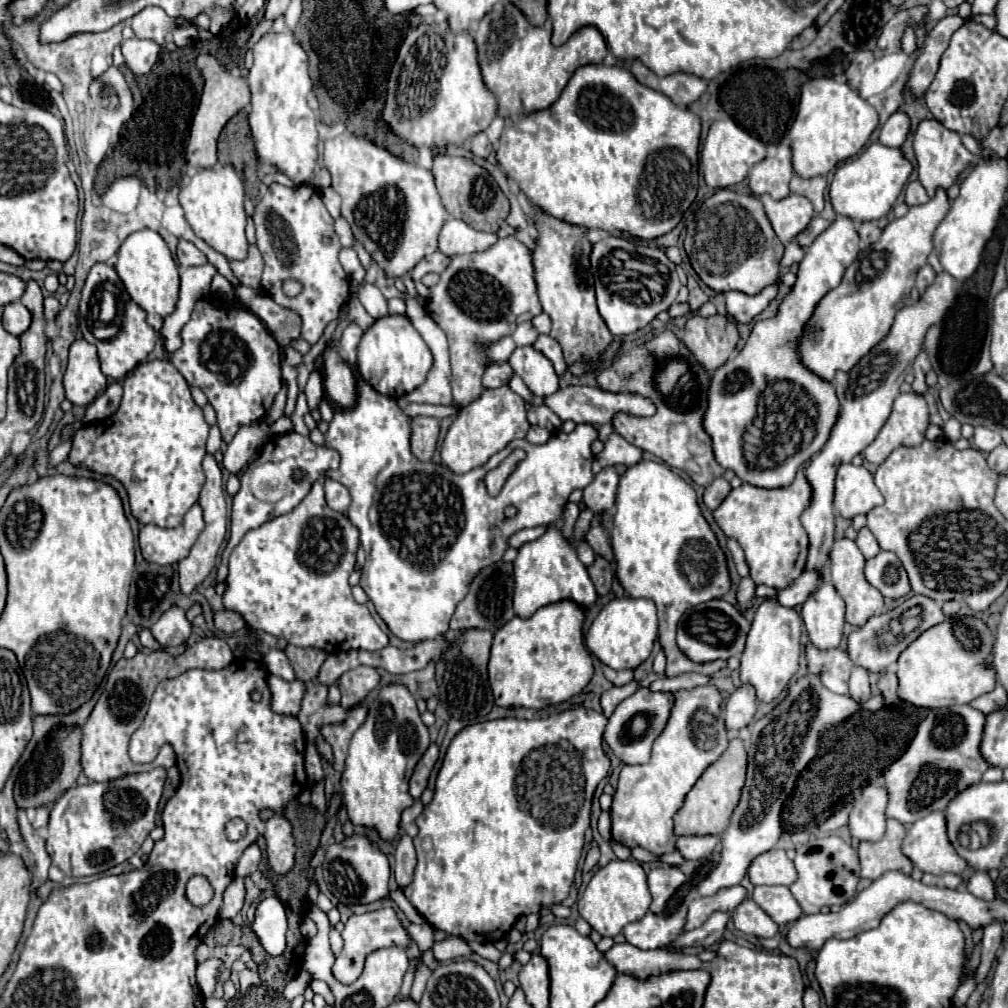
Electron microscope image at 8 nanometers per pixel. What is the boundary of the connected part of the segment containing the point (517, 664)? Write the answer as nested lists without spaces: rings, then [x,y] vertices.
[[[573,600],[539,608],[531,618],[515,616],[495,632],[489,660],[489,684],[497,706],[545,708],[579,694],[593,676],[593,658],[583,644],[587,610]]]

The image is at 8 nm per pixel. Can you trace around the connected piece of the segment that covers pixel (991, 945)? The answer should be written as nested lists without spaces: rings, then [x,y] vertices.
[[[999,922],[989,924],[983,930],[983,942],[981,942],[983,950],[981,950],[981,964],[977,968],[977,982],[987,978],[987,972],[991,968],[991,962],[995,960],[995,952],[1001,946],[1001,942],[1003,942],[1003,928],[1001,928],[1001,924]]]

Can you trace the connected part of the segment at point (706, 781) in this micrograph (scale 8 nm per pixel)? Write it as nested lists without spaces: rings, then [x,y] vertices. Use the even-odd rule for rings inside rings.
[[[733,738],[729,740],[729,748],[721,754],[717,762],[713,762],[701,778],[695,782],[695,786],[685,796],[683,806],[673,816],[675,822],[675,836],[683,834],[695,834],[695,836],[707,836],[707,834],[721,834],[731,818],[731,812],[739,804],[741,788],[745,782],[745,768],[747,768],[747,752],[743,746],[743,740]]]

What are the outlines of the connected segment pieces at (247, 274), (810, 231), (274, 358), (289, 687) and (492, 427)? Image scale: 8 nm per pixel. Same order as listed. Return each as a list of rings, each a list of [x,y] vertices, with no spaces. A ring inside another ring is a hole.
[[[249,244],[247,256],[243,260],[233,260],[231,270],[241,280],[241,284],[257,290],[261,286],[261,272],[263,272],[263,258],[257,246]]]
[[[815,216],[815,218],[809,222],[809,226],[807,226],[795,240],[799,242],[801,248],[807,248],[807,246],[809,246],[809,244],[811,244],[811,242],[813,242],[813,240],[815,240],[827,226],[829,226],[829,222],[827,222],[825,218]]]
[[[203,298],[195,304],[191,320],[183,326],[181,340],[183,346],[177,352],[173,352],[171,362],[183,374],[189,386],[197,386],[205,392],[209,404],[217,412],[217,424],[221,428],[225,442],[229,442],[235,436],[239,426],[263,420],[263,416],[273,404],[275,394],[281,390],[281,350],[275,338],[267,332],[265,324],[259,322],[259,318],[253,312],[233,304],[223,304],[215,308],[215,304],[209,298]]]
[[[269,674],[267,686],[271,688],[271,708],[273,708],[273,712],[291,714],[291,716],[295,716],[299,712],[299,704],[301,704],[303,692],[305,692],[303,682],[299,682],[299,680],[285,682],[279,676]]]
[[[509,386],[489,390],[473,404],[461,408],[449,426],[449,432],[441,446],[441,460],[453,472],[463,474],[477,466],[483,466],[493,454],[503,450],[513,438],[525,438],[529,430],[525,402]]]

